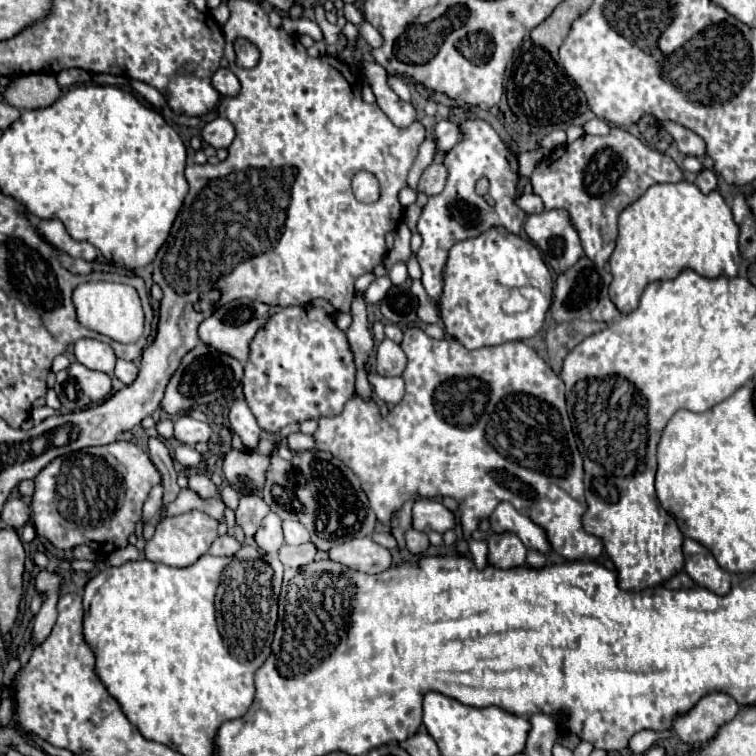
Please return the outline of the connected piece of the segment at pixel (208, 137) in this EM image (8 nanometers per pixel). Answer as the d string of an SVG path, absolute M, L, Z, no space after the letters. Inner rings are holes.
M217 117L217 119L213 119L211 123L207 123L207 125L203 127L201 135L203 135L203 139L205 139L209 145L213 145L215 149L223 149L223 147L227 149L227 147L231 145L233 137L235 137L235 129L233 129L231 121Z

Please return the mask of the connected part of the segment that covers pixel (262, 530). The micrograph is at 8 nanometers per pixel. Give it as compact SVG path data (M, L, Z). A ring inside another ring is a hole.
M269 513L263 519L263 523L255 535L255 543L265 553L279 551L279 547L283 545L283 533L281 533L281 519L275 513Z

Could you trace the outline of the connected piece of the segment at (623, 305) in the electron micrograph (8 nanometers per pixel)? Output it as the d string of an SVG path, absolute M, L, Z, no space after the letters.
M685 179L679 181L679 183L657 183L657 185L651 185L635 203L631 203L631 205L619 215L619 237L617 237L615 251L613 251L611 259L609 259L609 267L611 267L611 275L613 275L613 281L611 281L611 285L609 285L609 297L611 297L611 301L617 305L617 309L619 309L621 313L631 313L631 311L637 307L639 297L641 297L643 289L645 289L649 283L661 281L661 279L675 279L675 277L679 275L679 271L683 271L683 269L693 269L695 273L699 273L699 275L703 275L703 277L709 277L709 279L711 279L711 277L719 277L721 273L723 273L725 277L735 277L735 275L739 273L739 269L741 269L739 227L735 225L733 213L731 213L729 205L725 203L725 199L721 197L719 191L711 191L711 193L703 195L695 183L689 183L689 181L685 181Z

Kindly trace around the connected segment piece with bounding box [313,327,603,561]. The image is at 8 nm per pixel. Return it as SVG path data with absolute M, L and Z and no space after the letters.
M409 327L403 331L403 341L401 347L407 355L407 369L405 369L405 397L401 399L401 403L397 403L387 417L383 417L379 413L379 407L375 403L375 399L363 399L361 395L353 395L353 399L349 399L349 403L345 405L341 415L333 415L333 417L321 417L319 419L319 427L313 433L315 439L315 447L319 451L327 451L333 457L341 459L359 479L361 489L365 491L369 505L373 507L377 521L383 525L391 525L395 513L403 507L403 503L407 499L419 499L419 497L427 497L427 499L435 499L435 497L453 497L459 501L461 505L461 527L465 533L465 539L469 539L471 531L477 529L479 521L483 517L489 517L493 513L493 509L497 507L497 503L501 501L509 501L521 515L529 517L533 523L537 523L549 539L549 545L553 547L553 551L557 551L561 557L565 559L597 559L603 553L603 541L595 535L589 535L583 529L583 513L587 511L587 503L585 503L585 493L583 493L583 459L581 453L577 449L575 443L575 435L573 435L573 427L567 415L567 407L565 407L565 387L563 387L563 397L561 397L561 379L559 375L553 373L553 369L537 355L537 351L529 345L525 345L523 341L513 341L513 343L503 343L497 347L481 347L481 349L465 349L461 343L457 343L457 339L431 339L425 335L423 329L419 327Z

